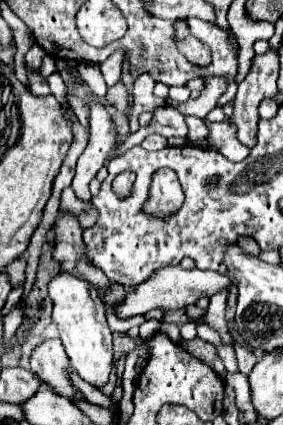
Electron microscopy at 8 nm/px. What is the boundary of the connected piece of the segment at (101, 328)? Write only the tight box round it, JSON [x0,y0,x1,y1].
[49,272,113,388]

